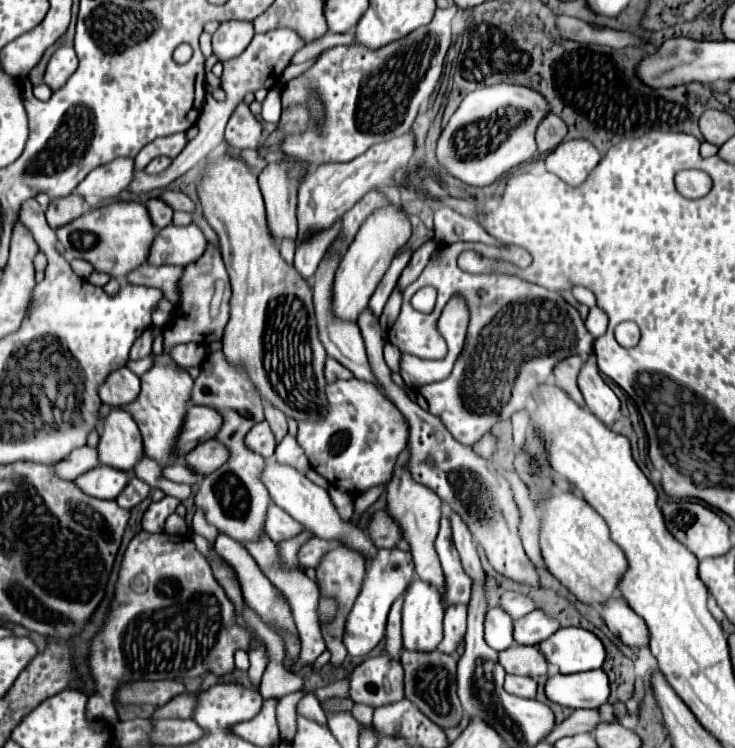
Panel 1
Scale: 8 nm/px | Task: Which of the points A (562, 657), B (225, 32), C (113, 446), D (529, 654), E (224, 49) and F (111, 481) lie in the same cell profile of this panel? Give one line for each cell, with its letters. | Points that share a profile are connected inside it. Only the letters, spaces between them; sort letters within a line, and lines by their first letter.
A
B E
C
D
F

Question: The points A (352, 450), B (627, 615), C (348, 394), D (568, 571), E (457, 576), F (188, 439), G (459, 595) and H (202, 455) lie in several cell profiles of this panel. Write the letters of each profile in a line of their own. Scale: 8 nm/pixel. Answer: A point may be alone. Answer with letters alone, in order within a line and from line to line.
A C
B
D
E G
F
H

